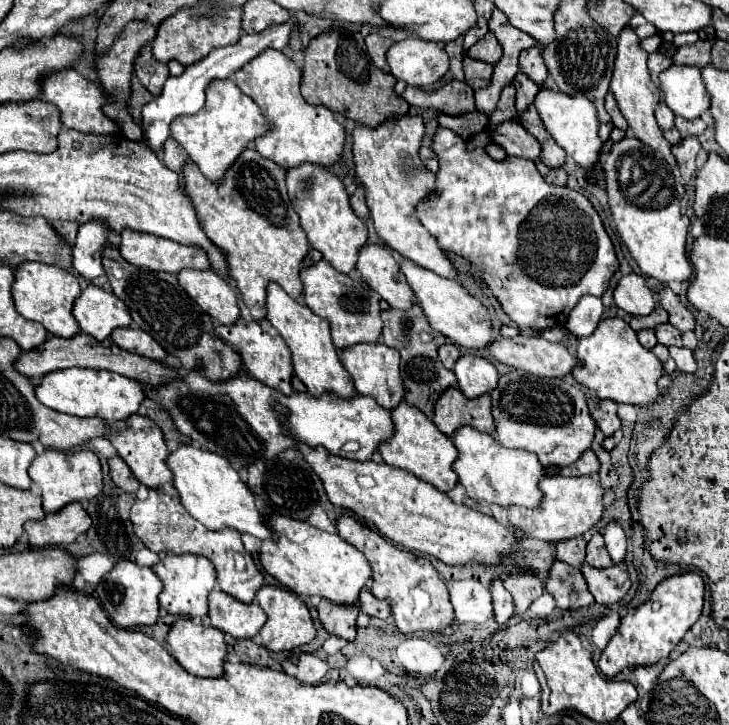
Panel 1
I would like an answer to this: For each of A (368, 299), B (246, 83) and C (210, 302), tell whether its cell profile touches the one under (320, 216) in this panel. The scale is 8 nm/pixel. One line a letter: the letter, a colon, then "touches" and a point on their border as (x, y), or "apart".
A: touches (333, 266)
B: touches (308, 162)
C: apart

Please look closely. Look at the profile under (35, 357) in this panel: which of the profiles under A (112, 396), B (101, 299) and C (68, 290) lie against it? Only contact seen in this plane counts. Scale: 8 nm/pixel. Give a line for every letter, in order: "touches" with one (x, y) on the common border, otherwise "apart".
A: touches (94, 370)
B: touches (93, 336)
C: touches (63, 336)

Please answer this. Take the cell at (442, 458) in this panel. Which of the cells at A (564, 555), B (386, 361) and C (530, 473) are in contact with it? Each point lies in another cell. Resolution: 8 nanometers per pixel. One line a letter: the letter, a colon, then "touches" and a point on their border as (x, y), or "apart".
A: apart
B: touches (397, 404)
C: touches (456, 458)

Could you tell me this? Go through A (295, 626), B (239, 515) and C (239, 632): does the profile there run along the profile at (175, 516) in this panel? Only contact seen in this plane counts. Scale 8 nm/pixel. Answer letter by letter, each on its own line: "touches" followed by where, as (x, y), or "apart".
A: touches (257, 590)
B: touches (212, 529)
C: touches (234, 597)

